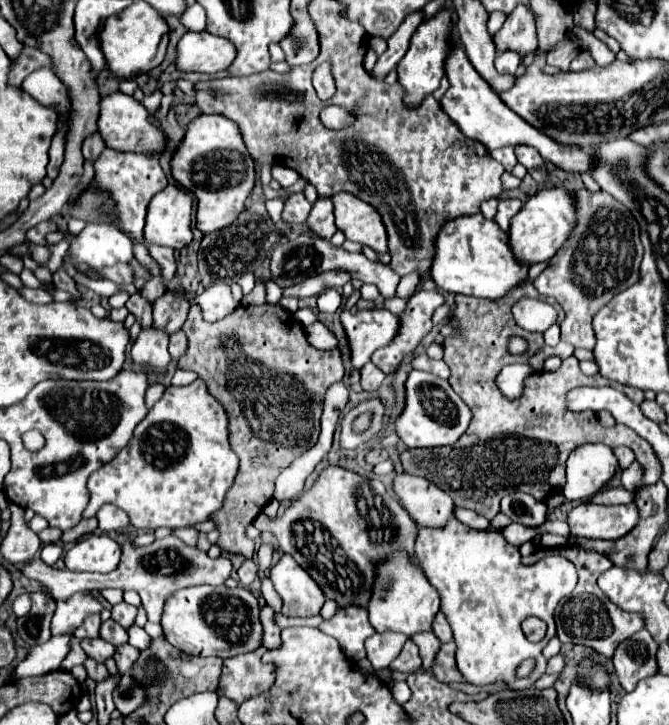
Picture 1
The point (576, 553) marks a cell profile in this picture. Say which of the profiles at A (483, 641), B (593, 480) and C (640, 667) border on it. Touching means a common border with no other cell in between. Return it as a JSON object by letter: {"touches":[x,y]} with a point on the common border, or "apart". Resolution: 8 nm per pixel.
{"A":{"touches":[576,572]},"B":"apart","C":{"touches":[624,640]}}

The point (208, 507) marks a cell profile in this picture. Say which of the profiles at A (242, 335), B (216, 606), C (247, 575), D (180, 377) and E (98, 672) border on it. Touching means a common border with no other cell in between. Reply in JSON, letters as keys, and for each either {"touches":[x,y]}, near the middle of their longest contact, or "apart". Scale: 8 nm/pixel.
{"A":{"touches":[228,440]},"B":"apart","C":"apart","D":{"touches":[184,385]},"E":"apart"}

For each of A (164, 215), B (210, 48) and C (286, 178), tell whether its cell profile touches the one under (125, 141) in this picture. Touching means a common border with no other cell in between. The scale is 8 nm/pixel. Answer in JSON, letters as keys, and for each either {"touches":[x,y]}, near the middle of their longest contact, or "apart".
{"A":"apart","B":"apart","C":"apart"}

